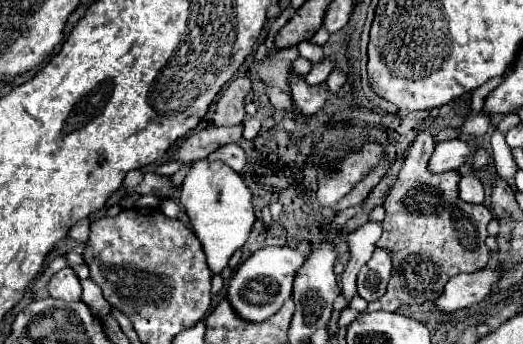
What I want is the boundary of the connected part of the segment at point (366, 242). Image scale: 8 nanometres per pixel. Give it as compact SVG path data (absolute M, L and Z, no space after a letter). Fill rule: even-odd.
M366 222L358 230L340 236L348 244L348 250L350 250L350 262L342 274L342 296L346 298L348 304L350 304L352 296L356 294L356 276L358 276L360 268L370 260L372 252L376 250L376 242L378 242L380 234L382 234L380 224Z

